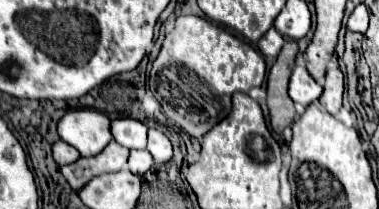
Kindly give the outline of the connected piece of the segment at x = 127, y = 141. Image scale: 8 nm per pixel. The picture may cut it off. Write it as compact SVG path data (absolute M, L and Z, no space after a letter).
M135 118L113 120L111 132L115 142L125 148L145 148L147 146L147 126Z

